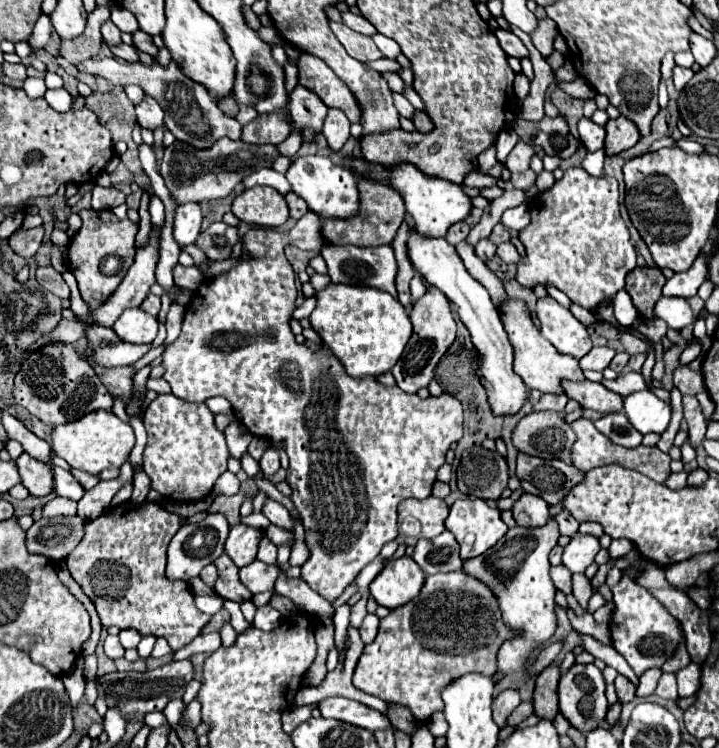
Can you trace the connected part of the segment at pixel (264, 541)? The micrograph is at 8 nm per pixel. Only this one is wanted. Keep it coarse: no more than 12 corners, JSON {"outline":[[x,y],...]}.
{"outline":[[261,538],[257,560],[277,566],[277,546]]}

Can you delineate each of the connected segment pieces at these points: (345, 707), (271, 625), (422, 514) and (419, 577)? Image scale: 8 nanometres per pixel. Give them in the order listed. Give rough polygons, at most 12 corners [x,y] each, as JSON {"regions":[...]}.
{"regions":[[[341,698],[319,702],[323,718],[335,718],[375,732],[389,718],[361,702]],[[273,606],[257,608],[253,626],[271,632],[283,616]],[[441,498],[403,500],[399,524],[413,518],[421,524],[417,536],[401,532],[407,546],[445,530],[449,514]],[[403,556],[369,584],[379,606],[393,610],[421,592],[423,570]]]}

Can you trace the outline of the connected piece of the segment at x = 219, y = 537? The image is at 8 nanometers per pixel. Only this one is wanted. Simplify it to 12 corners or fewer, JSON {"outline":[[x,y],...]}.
{"outline":[[227,518],[183,524],[167,552],[167,578],[185,580],[223,554]]}

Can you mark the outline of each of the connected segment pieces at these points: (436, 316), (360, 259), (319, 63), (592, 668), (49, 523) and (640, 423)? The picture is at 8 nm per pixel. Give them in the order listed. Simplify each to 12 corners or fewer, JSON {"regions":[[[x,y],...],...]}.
{"regions":[[[449,300],[413,304],[413,334],[391,370],[407,394],[429,386],[453,344]],[[329,246],[333,284],[397,296],[391,246]],[[301,54],[301,86],[327,108],[359,122],[361,110],[345,82],[323,60]],[[573,664],[559,680],[559,710],[579,732],[607,714],[595,664]],[[79,516],[41,518],[29,552],[61,562],[83,536]],[[651,390],[623,398],[629,422],[641,434],[665,432],[671,408]]]}

